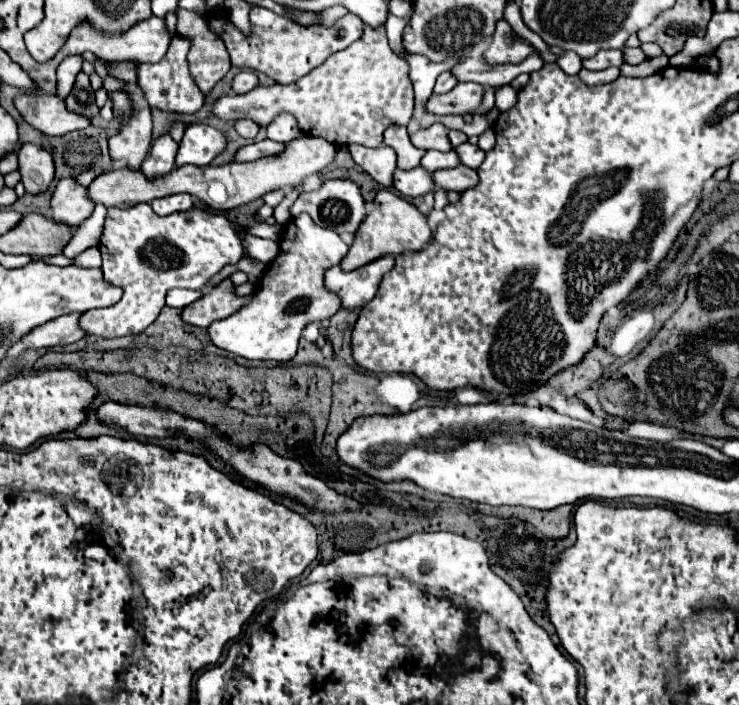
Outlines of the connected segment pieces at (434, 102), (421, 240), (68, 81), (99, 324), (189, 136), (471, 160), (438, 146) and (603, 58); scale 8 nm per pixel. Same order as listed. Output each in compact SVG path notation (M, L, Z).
M458 82L450 92L446 94L432 94L424 108L430 114L468 114L474 112L480 102L482 102L482 94L484 94L484 86L474 84L474 82Z
M380 190L376 200L376 208L366 216L362 228L358 228L354 244L348 250L348 256L342 260L342 268L356 270L366 266L382 256L400 256L404 252L418 252L432 240L432 230L428 226L426 214L422 214L414 204L404 200L392 190Z
M66 56L60 66L58 66L58 86L56 86L56 94L58 96L68 96L70 88L74 84L76 74L82 70L82 56Z
M136 204L136 208L126 210L108 208L100 242L106 280L124 288L122 300L114 306L82 314L82 328L102 338L132 336L146 330L148 324L158 318L170 288L202 290L210 276L220 272L226 264L236 264L244 256L242 242L230 220L202 208L174 212L166 218L154 216L150 204Z
M190 124L182 138L182 150L178 150L176 166L184 164L206 166L224 150L226 150L224 132L208 124Z
M470 142L460 144L458 148L454 148L454 152L458 154L460 162L470 166L470 168L478 168L478 164L482 164L482 160L484 160L484 152L478 146L470 144Z
M432 124L430 128L420 128L410 134L410 140L416 144L416 148L422 150L440 150L440 152L452 150L452 144L448 140L448 128L444 124Z
M600 50L596 56L582 60L582 66L586 70L604 70L610 66L622 66L624 58L620 50Z

